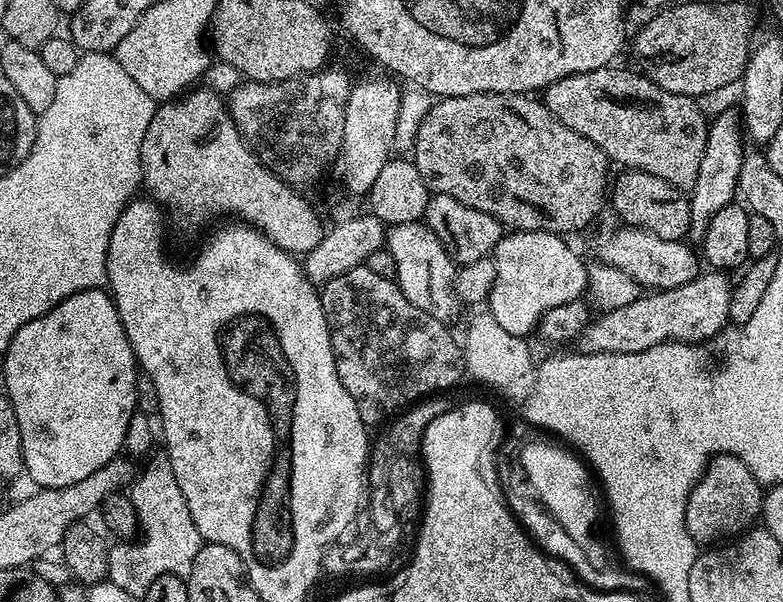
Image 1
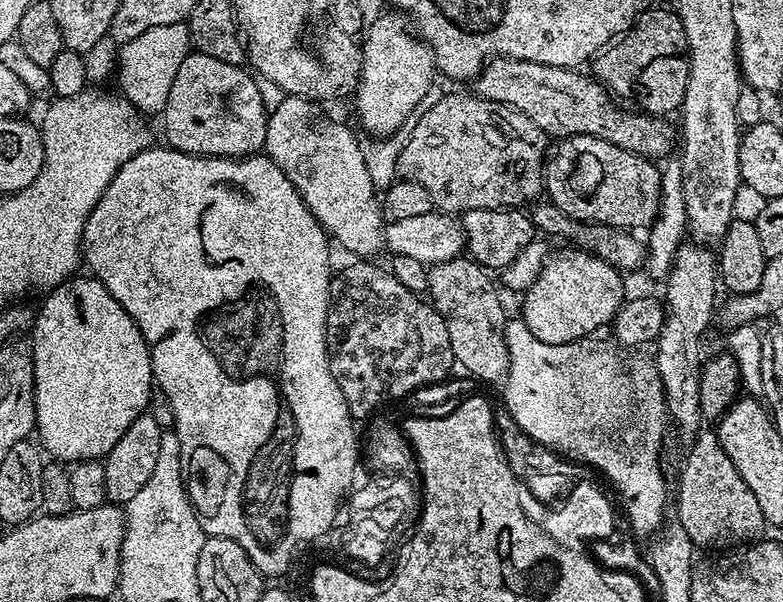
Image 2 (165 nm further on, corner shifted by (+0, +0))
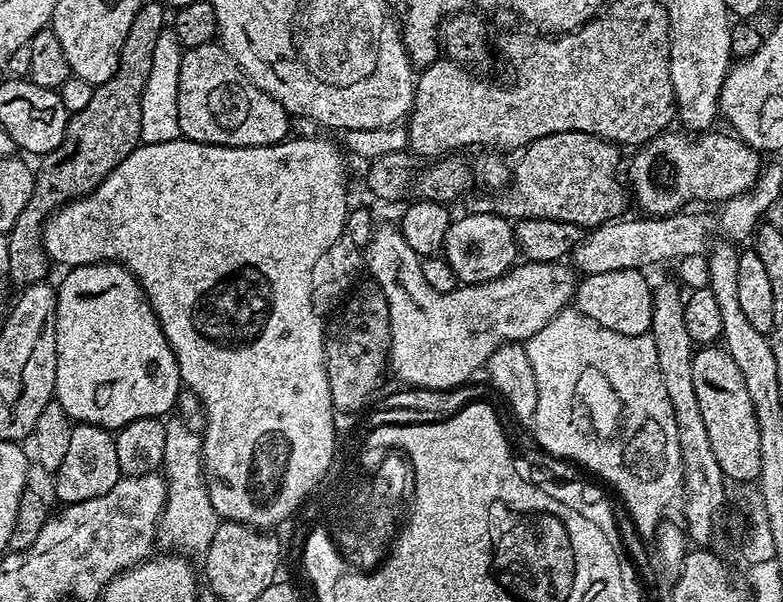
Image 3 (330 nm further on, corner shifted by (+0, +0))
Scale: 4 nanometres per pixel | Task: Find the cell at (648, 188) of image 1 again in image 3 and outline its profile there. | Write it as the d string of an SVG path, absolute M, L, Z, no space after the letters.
M563 132L538 138L523 149L520 161L510 176L510 183L493 200L480 200L474 204L475 211L495 212L509 221L529 220L530 218L550 218L558 222L570 222L585 230L591 230L604 221L617 219L624 208L626 188L622 176L616 171L620 168L621 149L611 140L602 140L599 136L581 132Z

